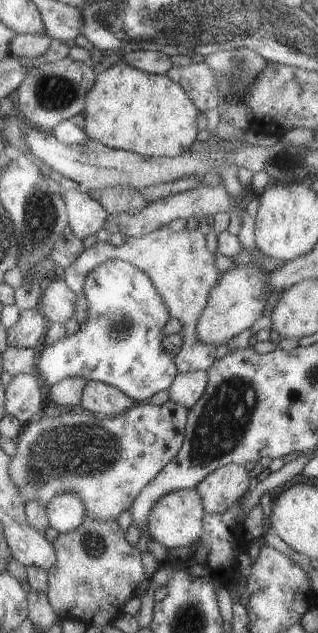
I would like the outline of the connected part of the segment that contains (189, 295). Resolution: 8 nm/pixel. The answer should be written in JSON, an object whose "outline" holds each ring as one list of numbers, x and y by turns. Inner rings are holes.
{"outline":[[166,226,154,229,144,236,128,237,125,242,117,247,107,242,96,241,90,248,83,248,75,259,58,271,68,288,75,294,75,309,73,315,64,326,66,332,74,332,72,320,82,324,86,320,87,302,83,298,82,285,85,274,98,266,102,261,118,259,138,267,152,281,159,297,166,305,169,318,176,318,181,324,180,335,183,338,179,352,173,358,178,373,188,371,204,371,216,358,216,351,212,345,205,345,195,339,195,326,201,310,205,307,207,294,210,288,222,274,214,268,214,255,208,252,205,235,198,228,194,231,171,231]]}

